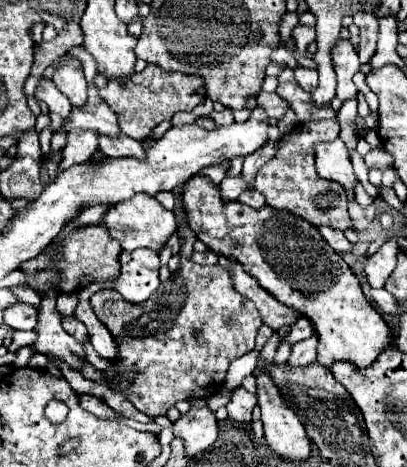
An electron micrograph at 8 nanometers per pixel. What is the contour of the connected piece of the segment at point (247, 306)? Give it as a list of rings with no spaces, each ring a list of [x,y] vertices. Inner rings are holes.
[[[183,221],[177,233],[182,244],[180,247],[180,267],[171,273],[171,279],[167,283],[169,291],[157,291],[151,295],[147,303],[131,305],[131,303],[119,303],[117,291],[99,291],[91,297],[91,307],[95,315],[101,319],[101,323],[109,329],[117,343],[117,357],[113,361],[115,367],[105,369],[105,379],[109,383],[121,381],[123,371],[137,373],[135,379],[131,379],[131,385],[121,391],[121,395],[133,403],[133,407],[149,417],[165,415],[171,407],[175,407],[177,401],[187,399],[201,399],[211,397],[221,391],[221,383],[225,381],[227,369],[233,359],[253,351],[255,347],[255,335],[261,327],[261,315],[255,307],[255,303],[239,293],[235,293],[231,275],[221,265],[195,265],[189,261],[193,253],[193,245],[197,240],[195,233],[187,227]]]

